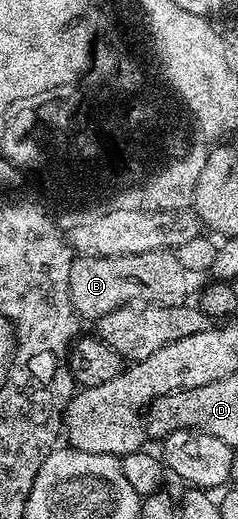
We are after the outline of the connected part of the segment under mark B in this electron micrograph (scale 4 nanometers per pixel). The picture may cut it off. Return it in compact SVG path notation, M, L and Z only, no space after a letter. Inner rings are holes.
M157 249L156 251L148 251L140 255L120 255L119 257L87 257L85 255L75 256L72 263L72 271L68 275L68 291L72 295L72 307L78 312L79 318L90 320L90 323L97 323L104 315L108 315L120 305L129 305L131 303L149 303L152 305L184 305L187 304L190 293L191 274L186 272L186 268L180 263L177 252Z

